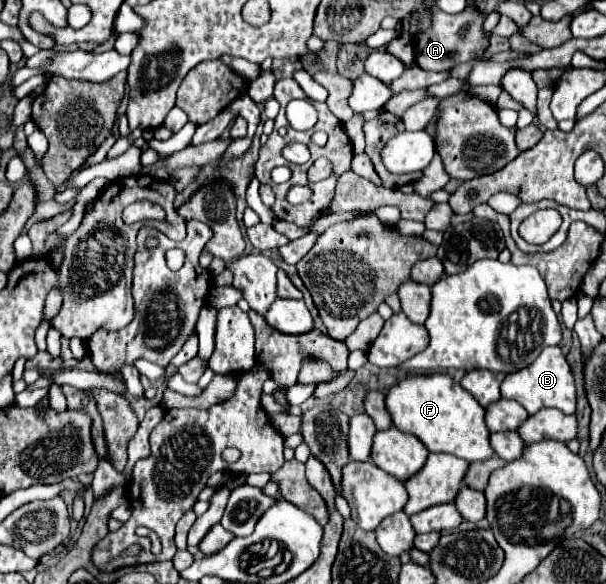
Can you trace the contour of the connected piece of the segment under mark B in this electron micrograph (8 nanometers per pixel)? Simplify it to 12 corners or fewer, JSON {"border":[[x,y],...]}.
{"border":[[545,347],[509,373],[501,397],[527,413],[575,413],[575,381],[561,349]]}

